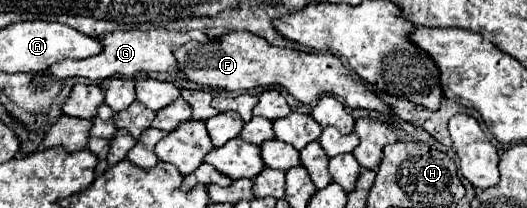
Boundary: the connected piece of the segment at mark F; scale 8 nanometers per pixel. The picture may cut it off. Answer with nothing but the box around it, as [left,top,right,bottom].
[175,32,393,116]

